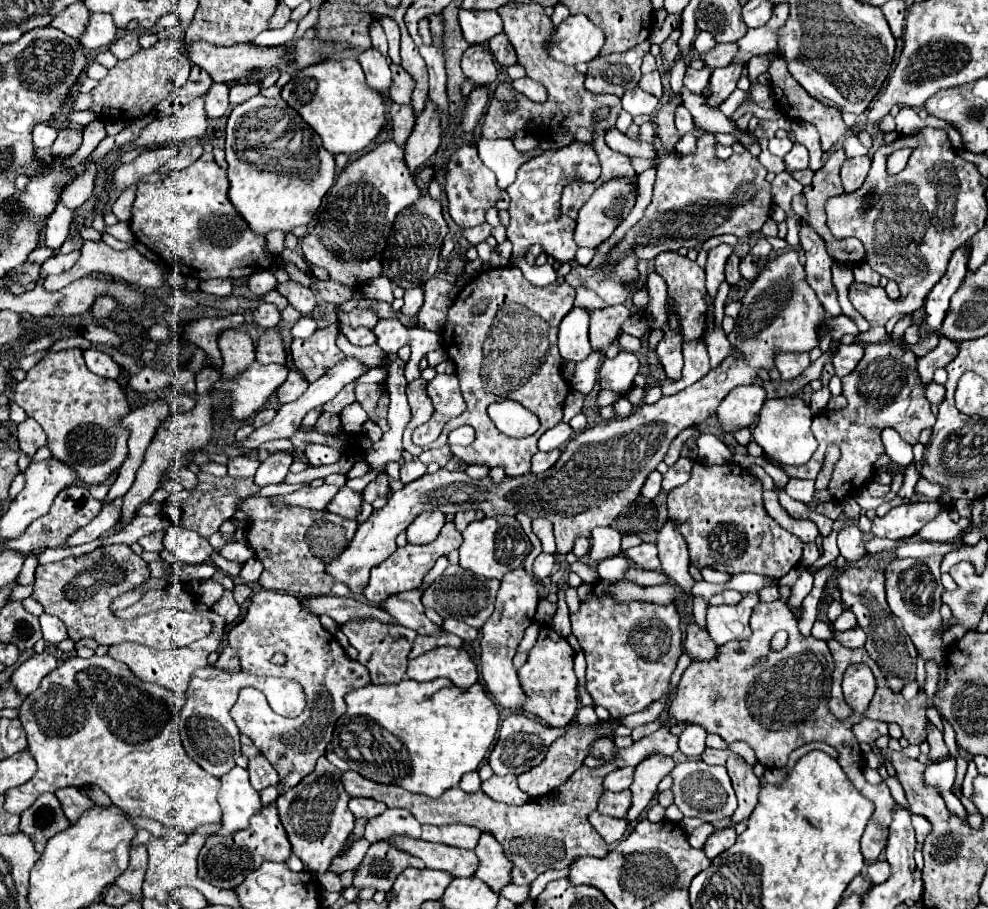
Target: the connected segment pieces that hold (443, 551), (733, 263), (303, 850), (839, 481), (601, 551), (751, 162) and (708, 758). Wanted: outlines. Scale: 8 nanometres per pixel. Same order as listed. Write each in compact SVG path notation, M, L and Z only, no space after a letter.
M447 522L440 532L440 536L430 542L430 544L424 544L424 546L414 546L414 544L406 544L406 532L402 532L398 538L398 550L388 558L384 560L382 566L376 566L372 568L372 574L370 574L370 582L368 586L364 588L364 596L368 602L372 604L380 604L384 602L388 596L392 594L400 594L400 592L406 592L406 590L414 590L420 586L422 578L426 576L426 572L434 566L434 562L440 558L440 556L446 556L450 550L458 549L462 544L462 535L456 530L454 522Z
M732 254L732 258L728 258L728 264L726 264L726 282L728 282L730 286L738 284L738 280L740 280L738 264L740 264L740 258L738 258L736 254Z
M320 756L316 768L300 780L294 788L280 794L276 800L282 826L288 832L292 852L302 860L302 864L316 876L324 874L330 866L330 860L336 858L354 830L354 816L348 810L350 796L342 786L342 772L328 762L326 756Z
M894 338L866 346L864 358L850 372L850 376L842 378L842 396L848 400L846 408L824 410L822 426L820 426L820 414L814 416L812 432L818 440L818 450L814 452L814 456L804 466L796 466L796 468L780 466L788 478L816 478L816 474L822 468L826 448L830 444L840 446L842 458L838 460L832 472L832 480L828 488L816 490L814 494L816 502L806 504L812 512L816 510L816 504L840 502L842 498L860 492L870 482L870 478L874 476L876 460L886 452L880 440L880 432L884 428L894 428L902 436L902 440L914 446L918 442L920 432L932 428L936 422L936 416L932 414L930 404L924 396L924 386L920 384L920 376L916 376L916 354L904 348L902 342Z
M596 528L591 534L592 546L588 556L595 562L614 557L621 552L622 534L614 528Z
M704 134L696 142L696 152L666 154L656 166L652 202L648 204L644 216L620 240L620 246L624 246L624 258L618 264L610 264L606 268L588 268L572 264L572 270L564 276L564 280L572 288L592 288L610 306L624 304L630 296L630 288L626 286L626 272L636 272L638 280L638 260L652 260L660 252L676 252L680 248L700 250L700 246L712 236L734 234L736 238L744 238L752 232L758 232L772 210L766 168L748 152L732 154L728 160L720 160L716 156L714 146L714 136Z
M706 748L702 754L702 760L706 764L720 764L728 770L728 776L732 778L736 796L738 796L738 810L734 812L728 826L734 826L738 822L744 822L752 810L758 804L758 792L760 792L760 778L754 774L754 768L746 764L744 758L730 750L712 750Z

